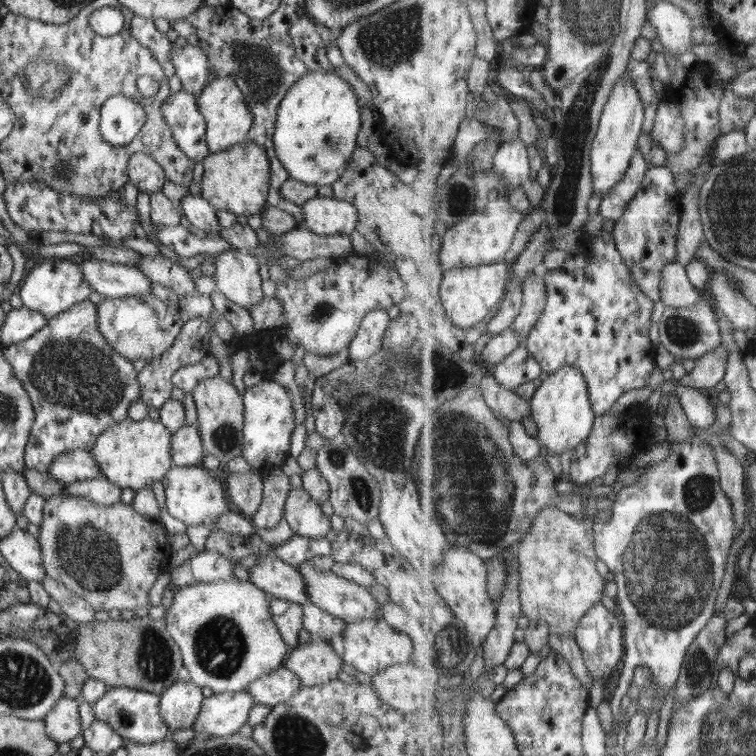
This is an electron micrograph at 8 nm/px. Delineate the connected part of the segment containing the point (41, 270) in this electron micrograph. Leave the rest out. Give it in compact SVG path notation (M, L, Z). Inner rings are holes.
M66 259L46 260L28 272L24 279L24 285L19 291L23 306L41 312L48 320L68 310L71 306L88 300L93 292L91 284L82 274L81 266Z

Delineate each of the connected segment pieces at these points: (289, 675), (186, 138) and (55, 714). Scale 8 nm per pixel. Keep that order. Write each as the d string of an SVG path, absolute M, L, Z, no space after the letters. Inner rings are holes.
M282 666L270 674L257 678L246 688L255 704L269 706L270 708L290 700L302 687L300 679L295 672Z
M184 89L170 95L161 104L161 113L176 144L189 159L202 162L209 155L206 122L197 105L197 95Z
M63 696L43 719L47 735L58 744L70 743L78 734L83 734L78 707L80 699Z

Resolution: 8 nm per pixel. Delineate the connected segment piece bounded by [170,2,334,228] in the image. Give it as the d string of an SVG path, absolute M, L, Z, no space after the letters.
M228 2L224 5L204 4L188 18L170 20L170 25L190 45L206 52L212 78L232 77L243 90L254 117L247 141L262 146L269 156L271 175L267 204L290 213L296 221L296 228L304 228L302 206L287 201L279 189L289 179L289 174L277 157L273 134L277 108L290 87L307 72L334 70L326 57L327 47L316 32L317 23L298 4L281 3L268 18L258 20Z

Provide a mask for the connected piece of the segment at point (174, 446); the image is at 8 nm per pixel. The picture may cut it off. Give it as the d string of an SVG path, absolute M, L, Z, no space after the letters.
M198 423L182 425L171 436L172 467L186 468L201 463L204 457Z

